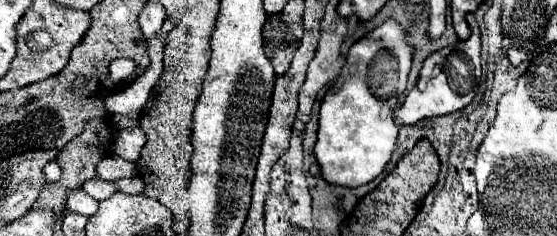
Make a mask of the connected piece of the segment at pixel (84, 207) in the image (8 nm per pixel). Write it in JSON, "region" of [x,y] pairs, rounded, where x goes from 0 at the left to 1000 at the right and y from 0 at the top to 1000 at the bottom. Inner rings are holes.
{"region":[[[147,805],[126,814],[118,864],[126,873],[126,890],[133,890],[133,898],[140,898],[140,907],[151,907],[151,915],[158,915],[158,924],[176,890],[176,847],[169,847],[165,831],[151,822]]]}

